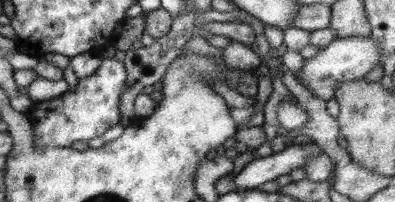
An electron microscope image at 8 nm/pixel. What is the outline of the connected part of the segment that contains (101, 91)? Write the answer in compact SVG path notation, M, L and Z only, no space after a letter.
M115 58L103 59L93 75L78 80L73 91L67 90L63 96L35 102L29 107L25 116L33 128L34 145L71 148L76 141L89 142L95 137L102 137L109 128L120 123L119 103L127 89L124 65Z

